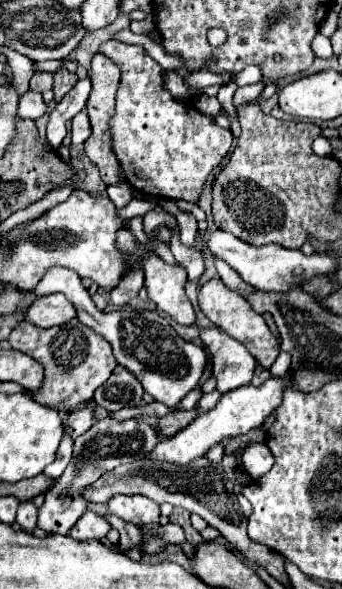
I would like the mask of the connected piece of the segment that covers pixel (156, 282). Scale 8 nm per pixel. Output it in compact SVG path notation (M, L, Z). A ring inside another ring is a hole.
M150 256L142 262L142 270L144 270L144 284L148 290L148 298L156 302L158 310L166 312L170 318L174 318L180 326L196 326L196 312L190 304L190 300L184 294L184 284L186 284L186 272L180 266L168 266L164 264L162 258L158 256Z

